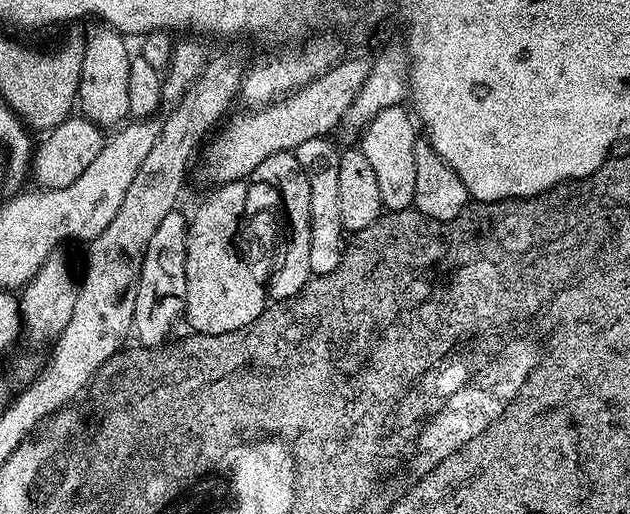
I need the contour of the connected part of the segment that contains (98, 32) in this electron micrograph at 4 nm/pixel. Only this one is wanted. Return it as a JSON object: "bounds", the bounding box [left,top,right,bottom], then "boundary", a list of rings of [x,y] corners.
{"bounds":[78,25,132,129],"boundary":[[[98,25],[98,28],[90,36],[87,34],[84,39],[86,53],[82,80],[78,90],[80,111],[82,107],[81,114],[103,129],[117,128],[130,115],[128,69],[132,51],[126,48],[125,41],[127,42],[119,32],[109,25]]]}

